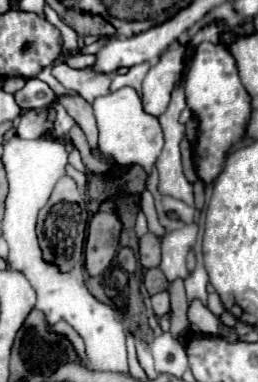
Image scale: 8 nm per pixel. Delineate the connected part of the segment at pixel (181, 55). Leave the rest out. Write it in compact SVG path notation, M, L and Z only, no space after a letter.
M173 41L159 61L149 69L143 81L143 109L155 117L167 109L175 79L185 71L195 59L195 51L187 55L187 43Z

